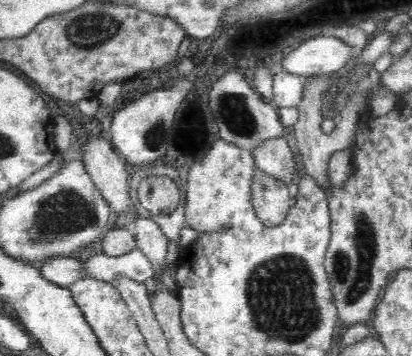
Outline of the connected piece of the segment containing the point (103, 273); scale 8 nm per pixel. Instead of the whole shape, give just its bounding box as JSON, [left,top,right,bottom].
[83,249,152,283]

